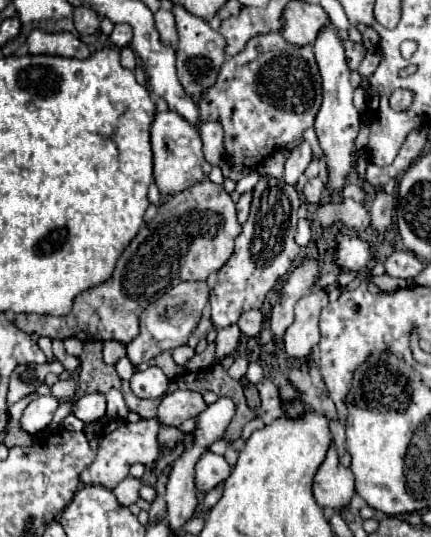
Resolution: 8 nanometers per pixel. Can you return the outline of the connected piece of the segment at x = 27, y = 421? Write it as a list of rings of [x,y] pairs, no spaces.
[[[40,395],[36,401],[32,401],[24,409],[22,419],[20,419],[20,429],[30,435],[44,431],[48,427],[48,423],[52,421],[52,415],[58,405],[60,405],[58,399],[54,399],[52,395]]]

